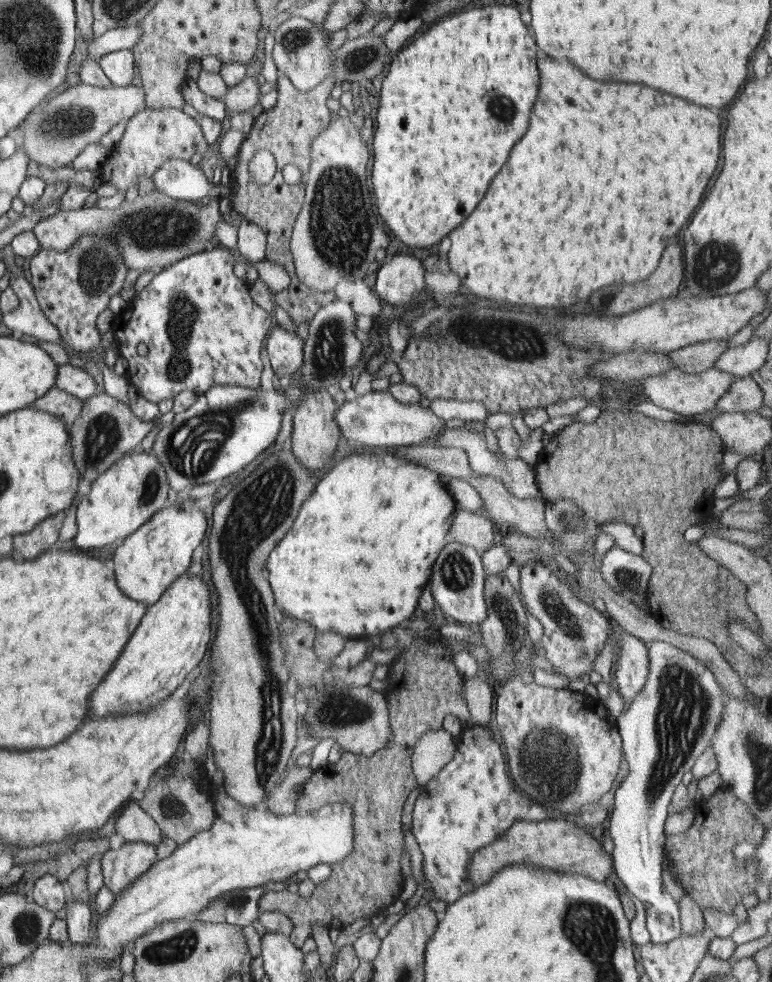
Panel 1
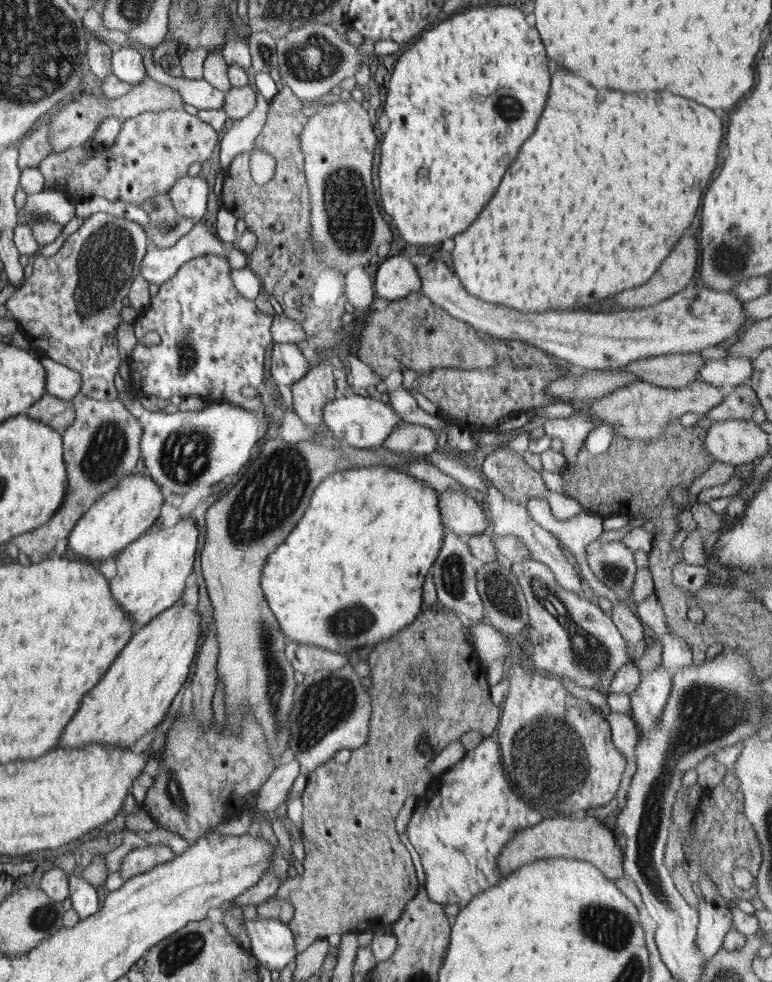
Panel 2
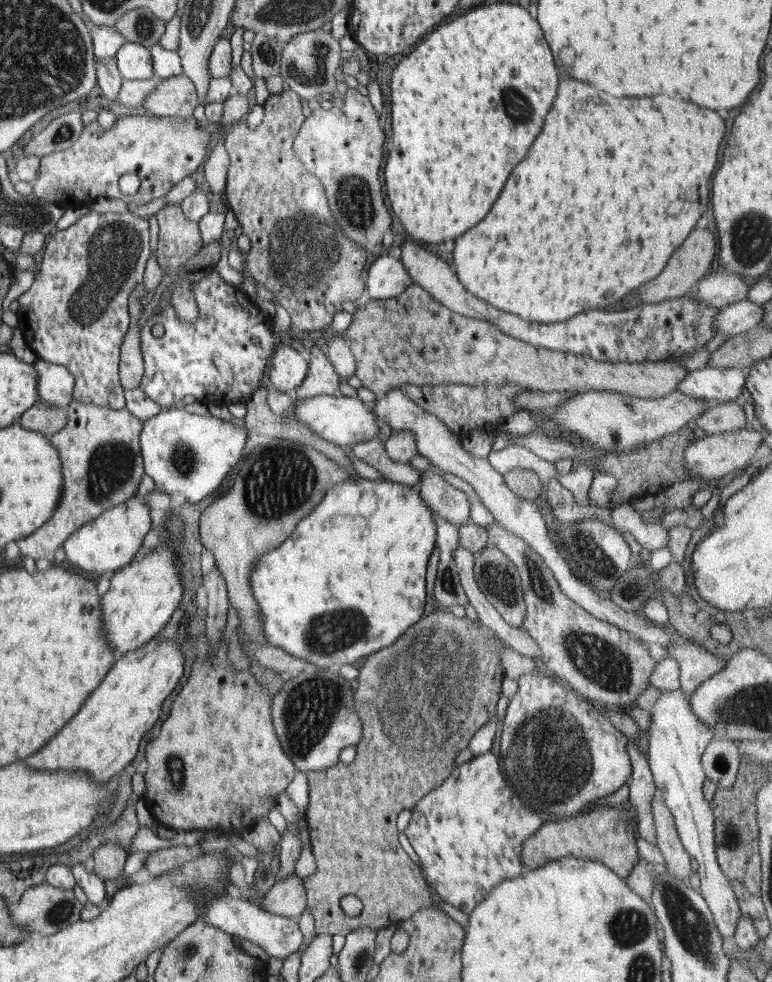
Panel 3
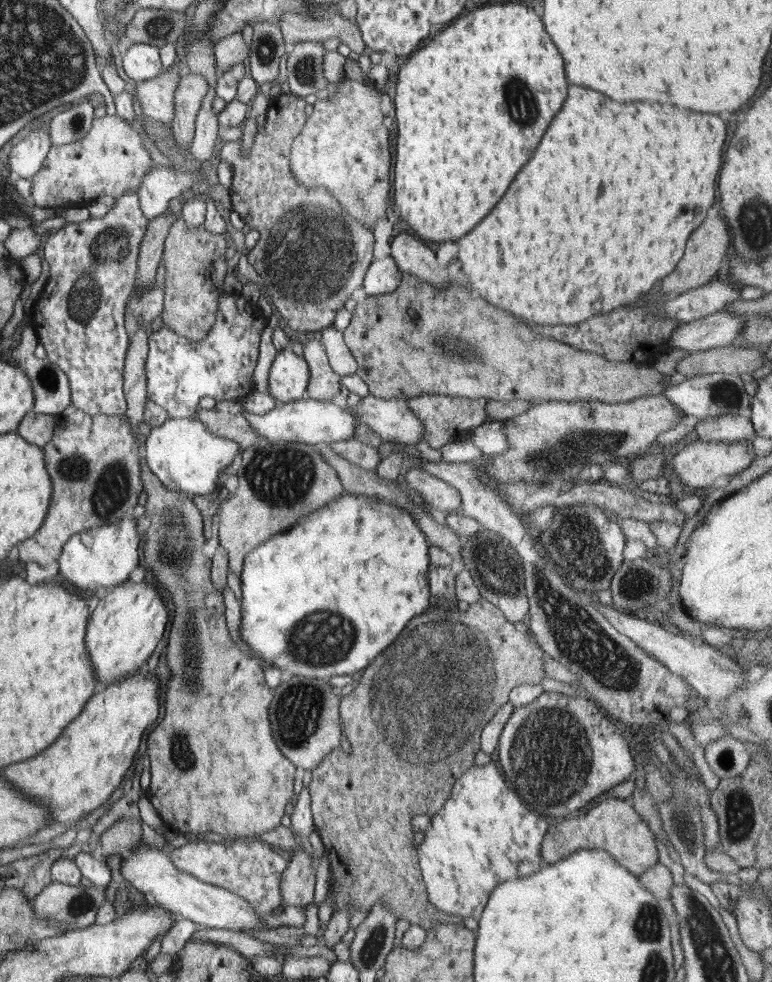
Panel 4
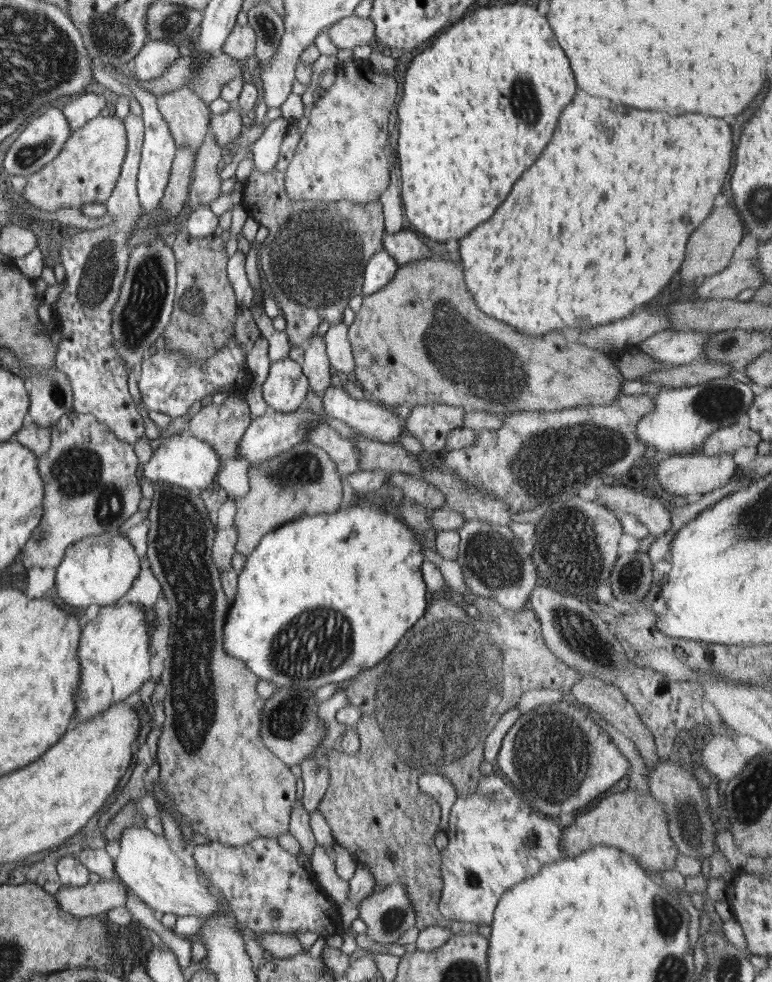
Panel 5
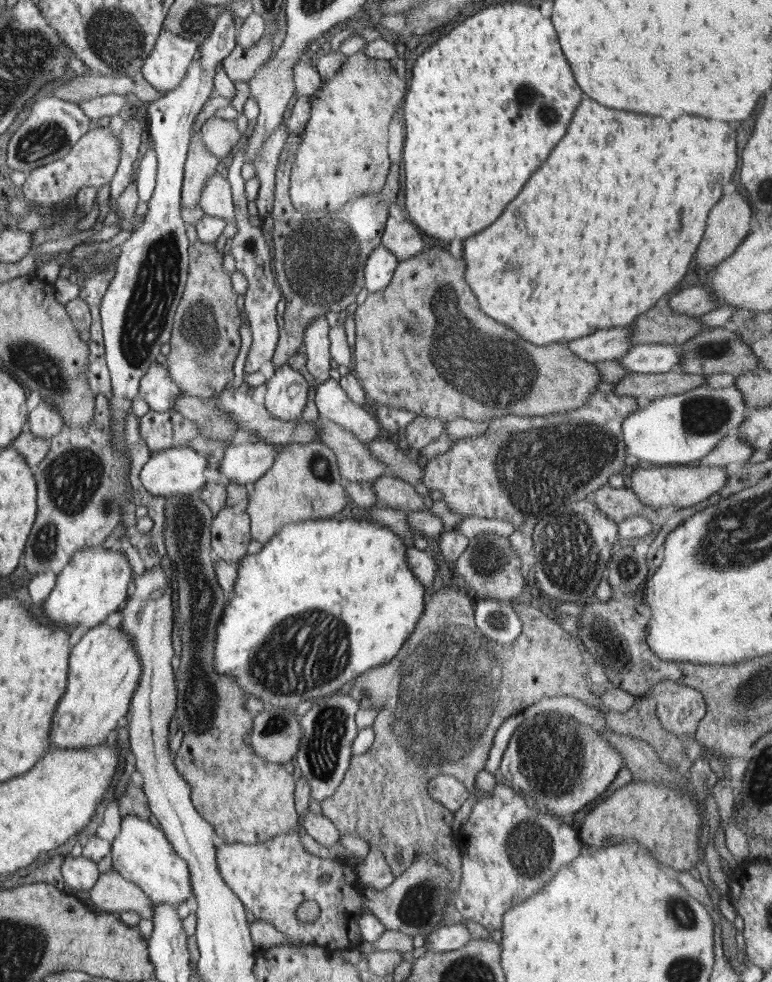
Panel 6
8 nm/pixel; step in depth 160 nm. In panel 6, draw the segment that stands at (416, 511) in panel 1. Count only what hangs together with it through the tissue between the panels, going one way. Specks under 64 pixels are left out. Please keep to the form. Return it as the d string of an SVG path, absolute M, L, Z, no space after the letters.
M311 519L285 525L268 542L263 544L260 552L244 555L237 563L238 576L235 580L232 592L227 593L227 601L224 605L220 620L216 627L214 639L214 668L219 674L234 676L240 688L244 688L246 694L255 696L272 706L290 706L295 708L300 702L316 699L324 694L332 694L340 690L348 680L358 678L366 674L368 670L381 665L386 665L398 654L424 610L425 586L415 577L410 570L407 561L408 546L399 537L398 532L382 526L374 521L352 519Z

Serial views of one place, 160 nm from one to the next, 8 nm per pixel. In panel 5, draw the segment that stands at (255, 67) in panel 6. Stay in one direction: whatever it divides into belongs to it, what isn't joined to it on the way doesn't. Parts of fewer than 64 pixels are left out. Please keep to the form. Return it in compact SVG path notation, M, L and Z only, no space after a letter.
M224 52L209 59L201 68L199 76L192 81L192 92L210 104L220 96L221 88L235 78L247 78L245 60L239 61Z

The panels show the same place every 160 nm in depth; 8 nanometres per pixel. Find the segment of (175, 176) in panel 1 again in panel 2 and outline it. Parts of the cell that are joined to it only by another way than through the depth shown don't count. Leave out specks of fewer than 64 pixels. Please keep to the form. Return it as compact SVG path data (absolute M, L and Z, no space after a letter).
M189 175L180 177L169 190L168 196L180 218L192 218L195 222L203 220L208 196L206 180L200 177L191 178Z

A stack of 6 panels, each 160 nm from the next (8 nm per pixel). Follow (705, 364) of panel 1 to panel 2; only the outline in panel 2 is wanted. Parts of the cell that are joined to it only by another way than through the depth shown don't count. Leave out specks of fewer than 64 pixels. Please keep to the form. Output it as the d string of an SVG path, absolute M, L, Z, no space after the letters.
M680 352L658 355L634 361L618 368L631 372L636 379L666 389L680 389L698 379L699 370L706 364L699 352Z

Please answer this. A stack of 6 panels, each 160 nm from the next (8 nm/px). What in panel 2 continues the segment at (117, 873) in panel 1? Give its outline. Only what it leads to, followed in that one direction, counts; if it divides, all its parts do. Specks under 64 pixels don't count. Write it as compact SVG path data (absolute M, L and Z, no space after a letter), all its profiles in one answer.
M145 844L132 849L126 854L126 857L122 859L122 865L120 865L118 873L122 880L128 881L134 876L174 860L174 856L175 854L170 847L164 845L156 847Z

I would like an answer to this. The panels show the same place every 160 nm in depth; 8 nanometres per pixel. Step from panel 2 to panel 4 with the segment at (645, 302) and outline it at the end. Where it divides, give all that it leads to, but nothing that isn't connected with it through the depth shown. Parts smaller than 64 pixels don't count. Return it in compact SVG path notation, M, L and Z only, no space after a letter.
M722 216L704 220L702 226L696 232L692 232L692 236L686 244L686 254L680 260L680 264L676 266L676 270L662 280L661 292L664 294L677 292L680 295L712 281L712 278L724 270L724 259L727 256L728 248L730 248L730 240L731 232L728 230L728 224L724 222Z

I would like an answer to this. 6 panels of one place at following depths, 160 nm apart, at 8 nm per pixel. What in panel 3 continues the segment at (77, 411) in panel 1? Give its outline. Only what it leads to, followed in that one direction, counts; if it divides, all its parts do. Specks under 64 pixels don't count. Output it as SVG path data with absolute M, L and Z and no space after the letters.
M38 400L23 417L18 420L22 426L34 432L41 432L47 437L60 432L68 422L68 410L64 407L54 407Z

